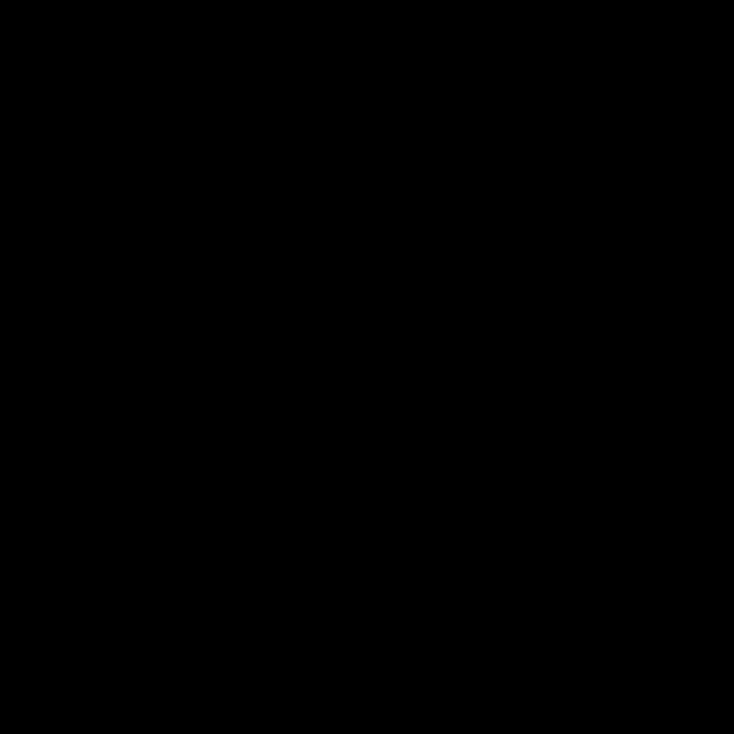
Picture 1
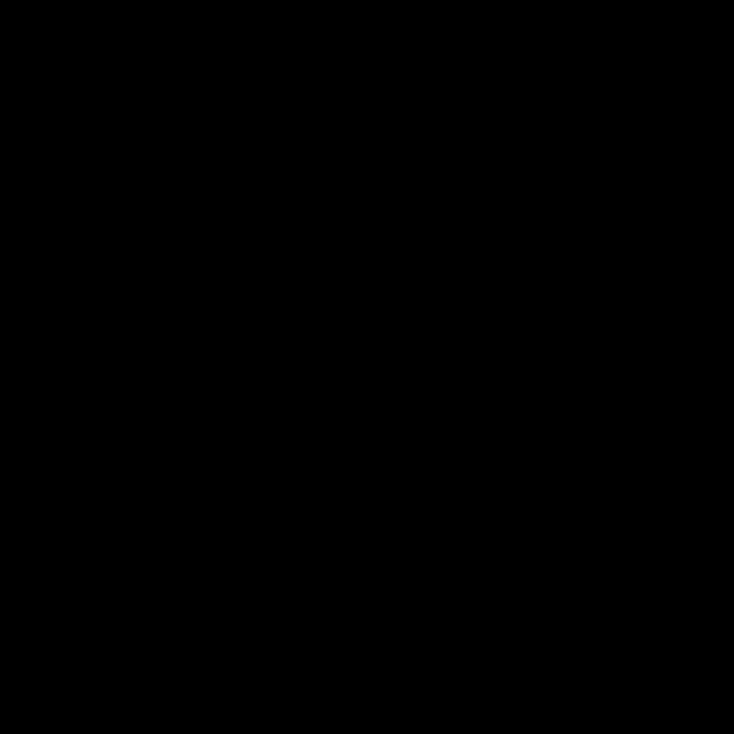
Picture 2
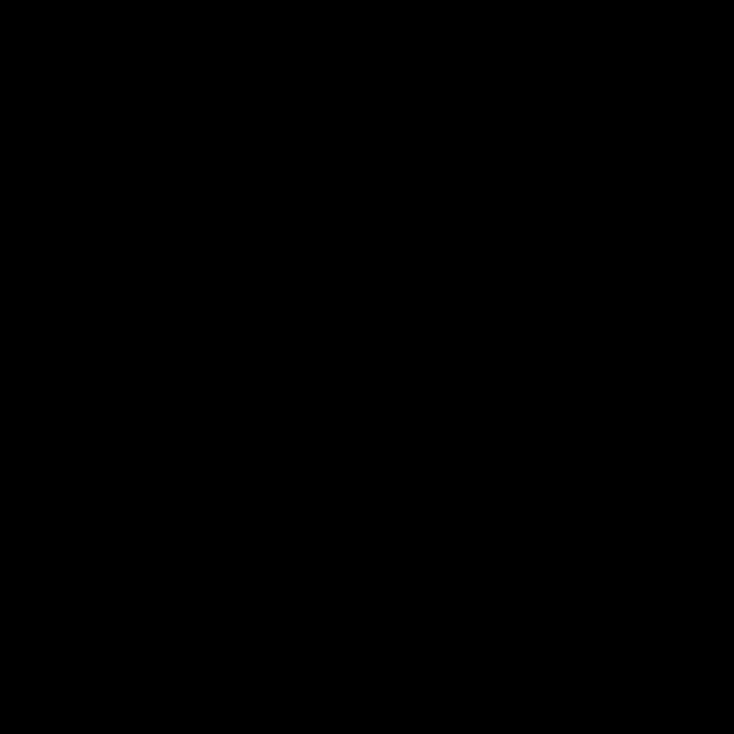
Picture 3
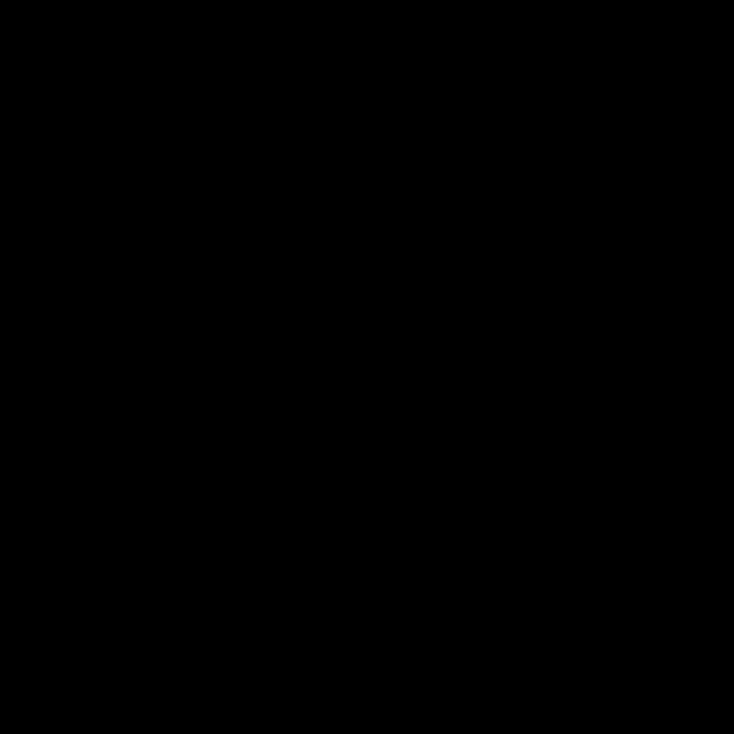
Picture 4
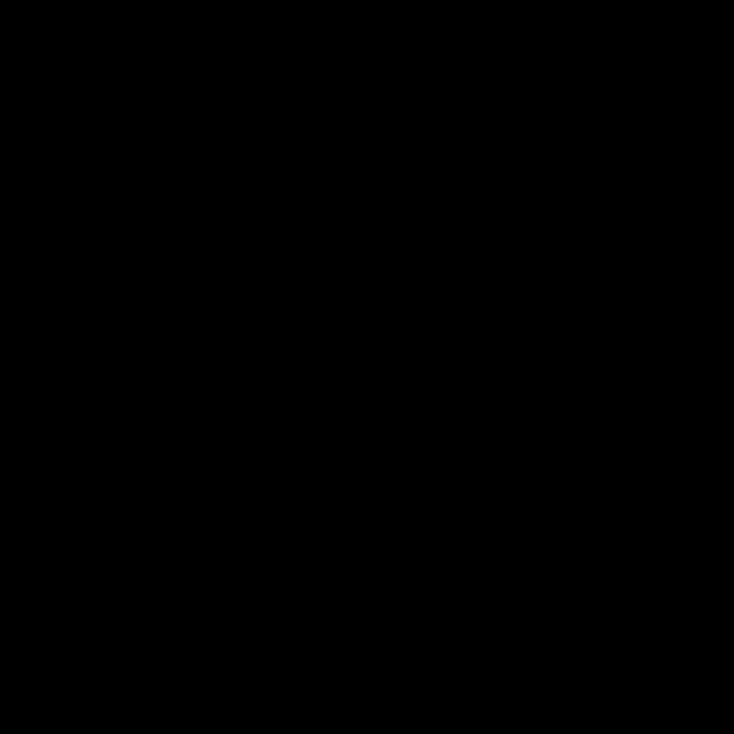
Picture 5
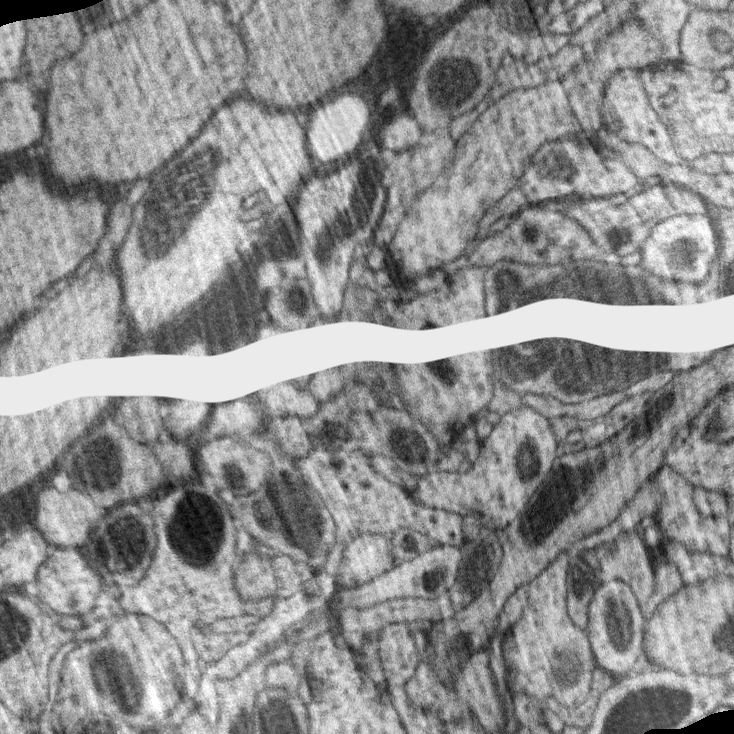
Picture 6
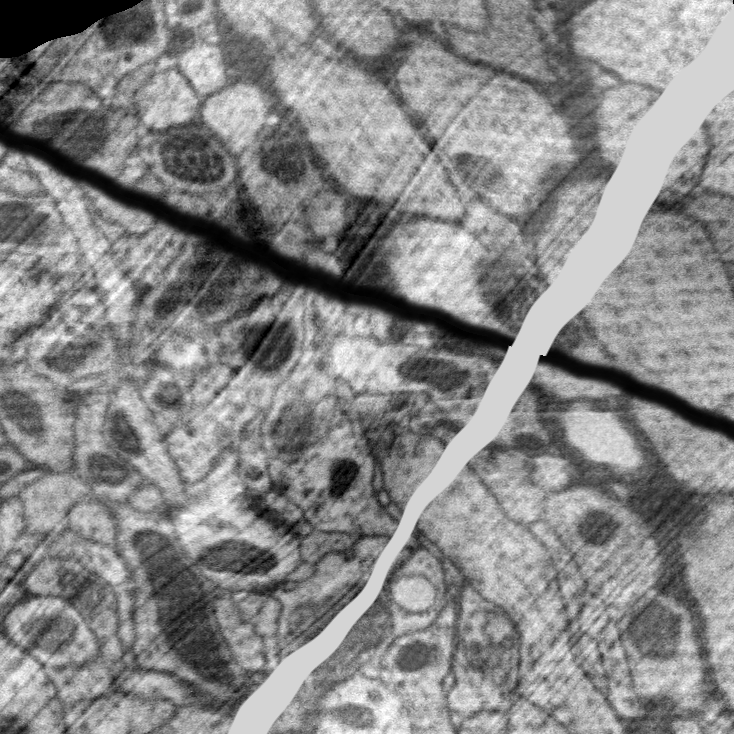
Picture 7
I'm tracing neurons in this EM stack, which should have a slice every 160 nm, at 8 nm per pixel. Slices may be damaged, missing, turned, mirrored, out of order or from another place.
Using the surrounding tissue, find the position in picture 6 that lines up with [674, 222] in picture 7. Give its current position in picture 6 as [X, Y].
[64, 87]

